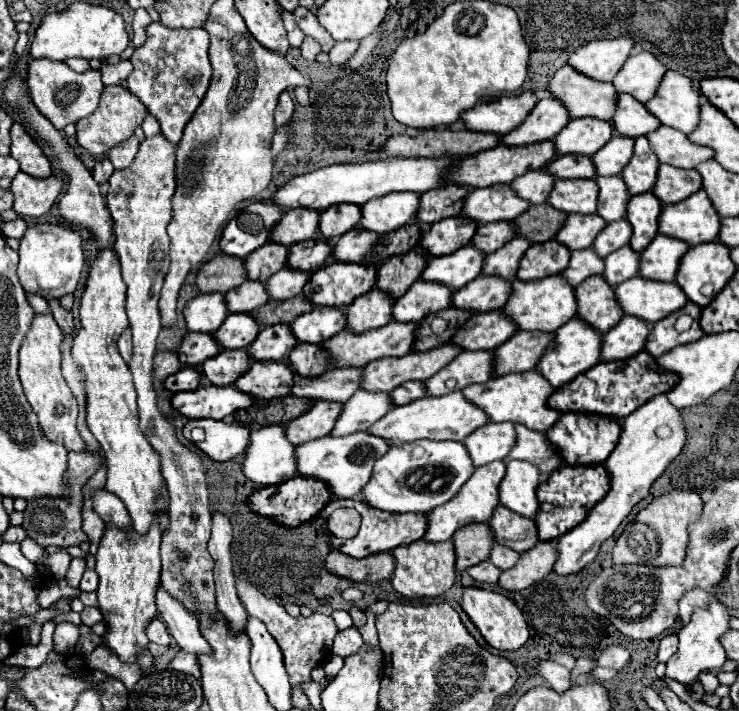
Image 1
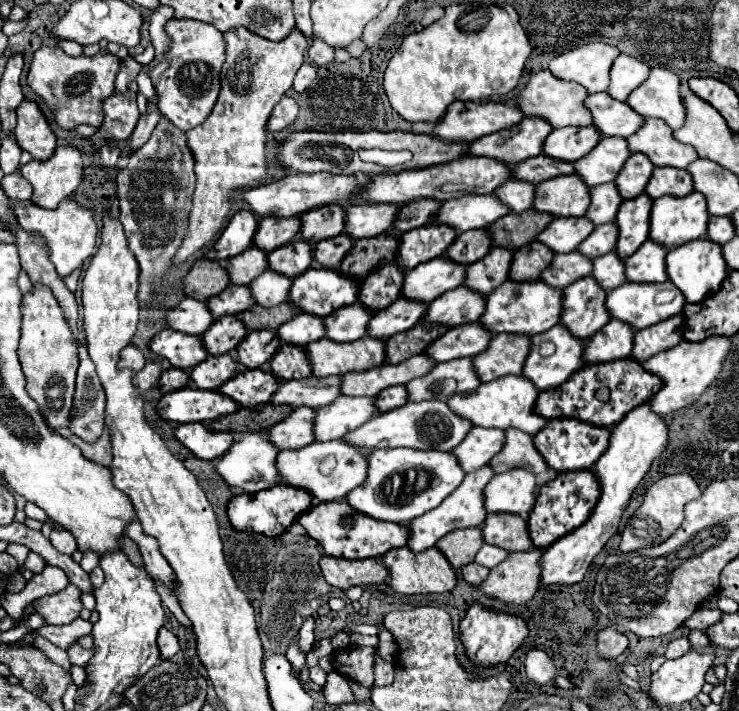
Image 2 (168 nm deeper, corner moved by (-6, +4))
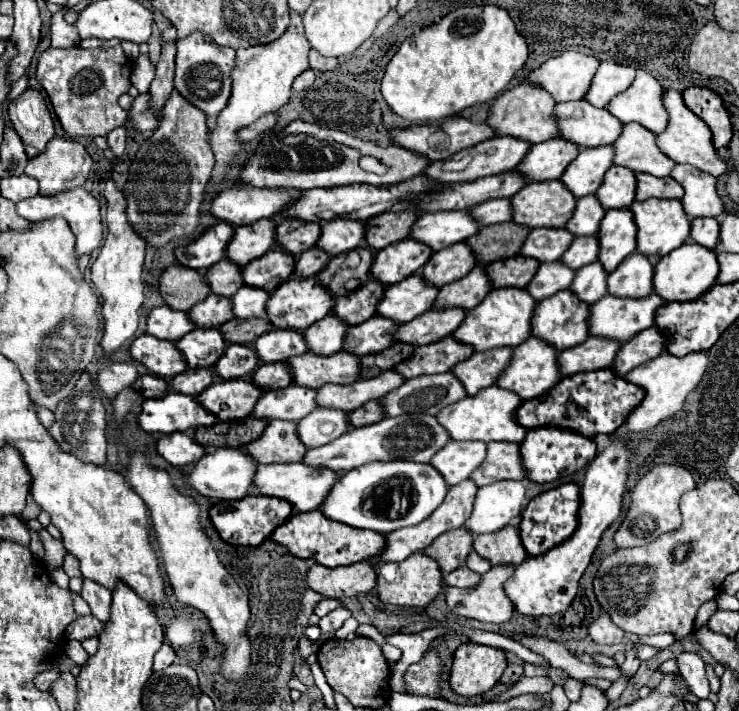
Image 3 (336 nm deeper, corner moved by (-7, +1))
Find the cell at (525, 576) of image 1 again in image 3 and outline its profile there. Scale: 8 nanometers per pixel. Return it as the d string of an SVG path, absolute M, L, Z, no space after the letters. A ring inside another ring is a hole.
M496 565L486 571L476 587L446 589L446 605L470 619L486 621L486 623L504 623L514 615L514 607L506 597L502 585L514 573L514 565Z

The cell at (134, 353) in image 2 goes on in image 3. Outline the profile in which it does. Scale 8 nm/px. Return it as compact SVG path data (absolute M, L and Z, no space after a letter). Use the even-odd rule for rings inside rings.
M112 363L98 371L96 375L96 385L104 393L104 397L112 399L112 395L118 395L124 387L130 387L136 381L138 373L136 367L130 363Z

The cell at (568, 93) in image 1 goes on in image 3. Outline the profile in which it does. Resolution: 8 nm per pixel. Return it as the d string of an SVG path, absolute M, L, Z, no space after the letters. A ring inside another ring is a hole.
M516 85L504 93L500 93L488 113L486 123L494 129L494 135L502 137L502 135L510 135L522 141L530 141L532 145L542 143L546 139L556 137L556 117L552 115L554 109L554 99L540 87L532 87L532 85Z

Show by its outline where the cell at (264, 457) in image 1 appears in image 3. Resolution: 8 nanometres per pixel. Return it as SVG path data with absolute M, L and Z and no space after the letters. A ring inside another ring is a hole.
M220 447L212 453L206 453L196 463L192 463L184 471L184 481L196 489L202 497L222 499L222 501L238 501L244 499L252 487L252 477L256 473L256 461L244 449Z

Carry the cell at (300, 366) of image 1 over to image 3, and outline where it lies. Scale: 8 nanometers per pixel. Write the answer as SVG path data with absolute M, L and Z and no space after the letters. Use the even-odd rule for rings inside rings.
M272 363L272 365L260 365L256 371L252 371L250 375L252 383L256 383L256 387L260 387L262 391L270 391L270 389L284 389L288 385L292 385L292 375L286 363Z

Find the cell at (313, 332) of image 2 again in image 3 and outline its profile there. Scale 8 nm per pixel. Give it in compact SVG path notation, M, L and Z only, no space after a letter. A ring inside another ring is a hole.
M272 329L252 343L260 363L280 363L294 355L306 353L306 343L300 331L292 329Z

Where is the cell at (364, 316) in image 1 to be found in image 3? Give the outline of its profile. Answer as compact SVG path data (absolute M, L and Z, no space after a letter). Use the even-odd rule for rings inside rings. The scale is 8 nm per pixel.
M330 313L324 319L320 319L320 323L314 323L312 327L308 327L308 331L304 331L302 335L304 335L304 341L308 343L310 353L332 355L342 349L346 331L348 327L344 327L344 323L340 323L340 319L336 319L336 315Z

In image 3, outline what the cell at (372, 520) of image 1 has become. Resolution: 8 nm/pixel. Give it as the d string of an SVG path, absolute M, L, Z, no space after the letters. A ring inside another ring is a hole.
M320 511L294 513L280 527L276 527L276 531L270 535L270 539L274 543L286 547L286 551L290 555L300 557L300 559L314 559L316 563L320 563L324 567L340 567L340 565L366 561L370 557L376 557L384 549L384 537L380 533L346 527L344 523L334 523L334 521L326 519Z

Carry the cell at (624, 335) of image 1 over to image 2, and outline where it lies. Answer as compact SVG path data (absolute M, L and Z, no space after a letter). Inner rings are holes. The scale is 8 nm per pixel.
M611 320L587 340L583 360L589 364L597 364L627 358L633 352L633 338L633 328L627 328L627 324L623 324L621 320Z

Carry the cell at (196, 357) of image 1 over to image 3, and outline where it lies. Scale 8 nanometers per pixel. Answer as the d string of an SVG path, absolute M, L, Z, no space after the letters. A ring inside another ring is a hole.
M142 335L134 339L130 355L134 361L142 363L150 373L164 379L172 379L180 371L188 369L182 359L182 353L174 347L174 343L160 341L152 335Z

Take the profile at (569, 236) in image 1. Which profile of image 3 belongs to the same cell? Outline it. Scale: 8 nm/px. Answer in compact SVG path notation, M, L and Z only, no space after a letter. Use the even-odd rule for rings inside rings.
M532 229L520 249L522 257L532 257L540 263L558 261L562 253L570 247L574 235L566 229Z

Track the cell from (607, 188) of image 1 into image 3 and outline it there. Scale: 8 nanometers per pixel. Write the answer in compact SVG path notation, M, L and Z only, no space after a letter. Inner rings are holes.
M594 195L580 197L580 199L576 199L576 211L572 213L572 219L568 219L566 229L576 237L578 235L596 235L604 213L606 211L598 203L598 199L594 199Z

